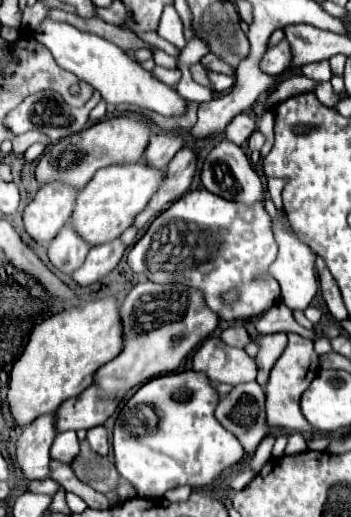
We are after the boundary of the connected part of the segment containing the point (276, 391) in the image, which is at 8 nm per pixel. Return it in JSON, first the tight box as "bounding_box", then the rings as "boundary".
{"bounding_box":[266,334,318,432],"boundary":[[[288,334],[288,346],[282,356],[276,360],[270,370],[270,378],[266,382],[266,416],[270,428],[286,428],[294,432],[310,432],[312,426],[300,412],[300,396],[310,386],[314,376],[318,374],[318,354],[314,352],[314,344],[308,338],[298,334]]]}

